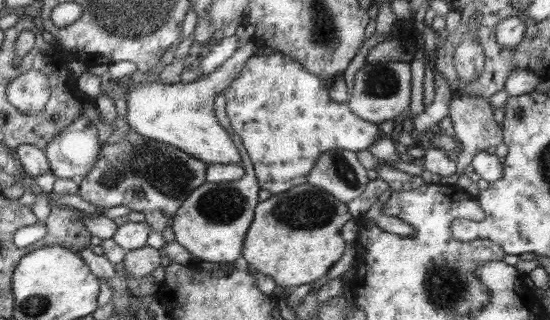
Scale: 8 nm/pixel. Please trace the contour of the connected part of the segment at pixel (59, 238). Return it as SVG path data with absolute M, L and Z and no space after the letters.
M52 207L50 215L46 220L46 235L39 243L35 243L35 249L43 246L61 245L65 246L67 249L79 252L83 247L91 247L91 238L93 236L87 230L84 220L86 219L86 216L101 216L104 211L105 209L98 207L95 213L87 214L79 209L74 209L73 207Z

